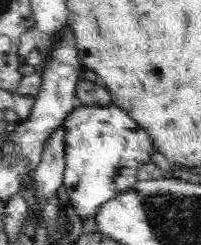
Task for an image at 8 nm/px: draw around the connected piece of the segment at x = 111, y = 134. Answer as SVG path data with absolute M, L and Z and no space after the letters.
M116 105L106 108L84 106L75 108L64 119L63 184L68 194L67 208L80 221L96 217L98 208L116 193L132 189L138 181L138 167L150 163L156 146L144 128L140 128L124 109Z

